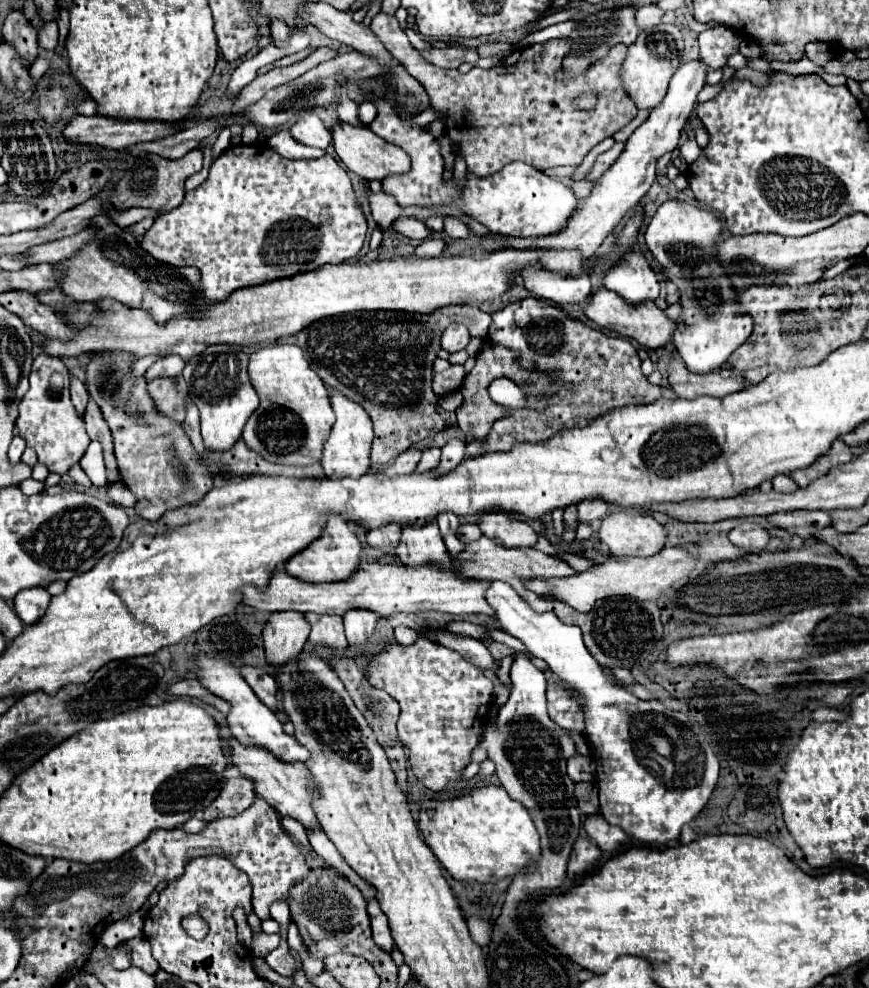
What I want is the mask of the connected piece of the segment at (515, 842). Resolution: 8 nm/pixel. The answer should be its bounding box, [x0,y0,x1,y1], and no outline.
[419,785,539,883]

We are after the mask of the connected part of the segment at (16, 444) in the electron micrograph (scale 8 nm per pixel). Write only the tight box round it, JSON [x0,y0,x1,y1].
[9,436,25,465]

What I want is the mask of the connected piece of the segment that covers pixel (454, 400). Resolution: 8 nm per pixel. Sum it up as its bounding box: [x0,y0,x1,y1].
[439,391,463,411]

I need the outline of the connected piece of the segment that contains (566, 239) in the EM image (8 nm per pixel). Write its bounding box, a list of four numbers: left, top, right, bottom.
[531,61,707,259]

